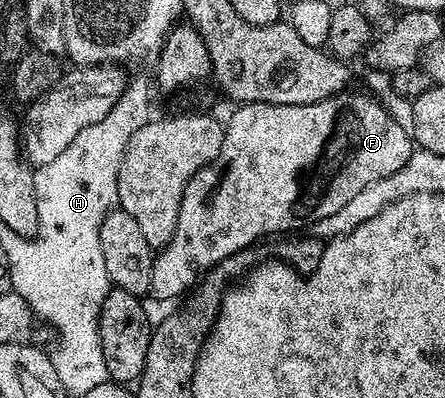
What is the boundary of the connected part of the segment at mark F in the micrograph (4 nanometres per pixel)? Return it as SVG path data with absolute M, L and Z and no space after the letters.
M347 90L337 92L335 96L324 98L320 102L312 102L304 106L295 104L243 104L235 107L234 113L227 119L224 124L222 134L222 145L216 157L211 164L205 164L198 169L190 181L184 185L184 194L180 202L176 226L172 238L166 243L165 248L161 249L155 255L154 265L150 271L150 291L151 297L155 296L158 300L174 300L177 296L182 296L198 280L198 272L194 268L210 268L213 264L218 264L221 260L226 260L229 256L237 254L241 248L249 246L253 240L258 240L261 236L273 237L275 234L290 234L295 230L305 229L307 226L314 225L318 219L326 218L328 215L336 214L342 206L348 204L353 197L368 182L382 179L385 176L392 175L393 172L399 171L402 164L409 158L412 151L412 136L405 127L402 128L386 113L386 108L382 104L377 104L370 96L365 96L362 92Z

